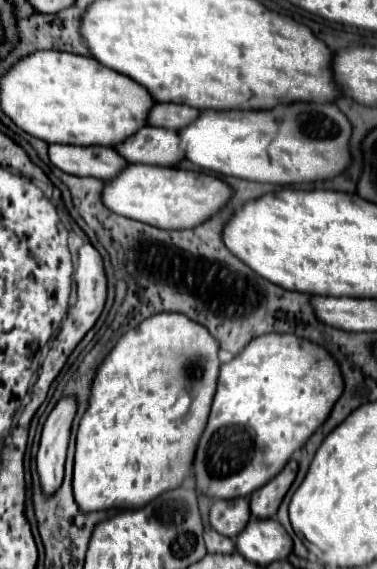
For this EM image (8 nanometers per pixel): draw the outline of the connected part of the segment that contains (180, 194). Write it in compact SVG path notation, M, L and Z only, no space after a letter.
M128 163L112 179L104 181L100 199L106 209L122 217L170 231L176 227L196 227L196 223L212 217L228 201L230 193L232 189L212 175L182 171L176 167Z

